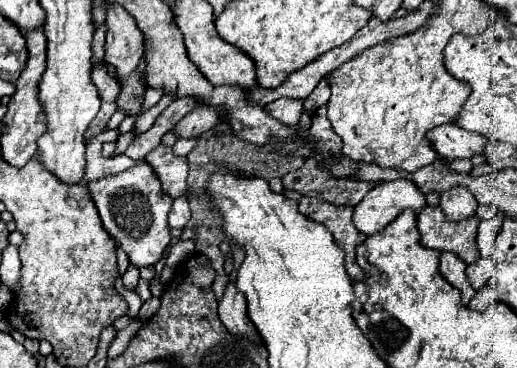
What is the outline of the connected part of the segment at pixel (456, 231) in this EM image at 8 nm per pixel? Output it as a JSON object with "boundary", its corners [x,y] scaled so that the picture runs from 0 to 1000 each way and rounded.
{"boundary":[[[824,563],[809,579],[809,622],[812,660],[828,677],[874,682],[890,693],[901,715],[917,715],[928,704],[928,682],[921,666],[928,595],[921,584],[897,601],[867,601],[851,563]]]}

